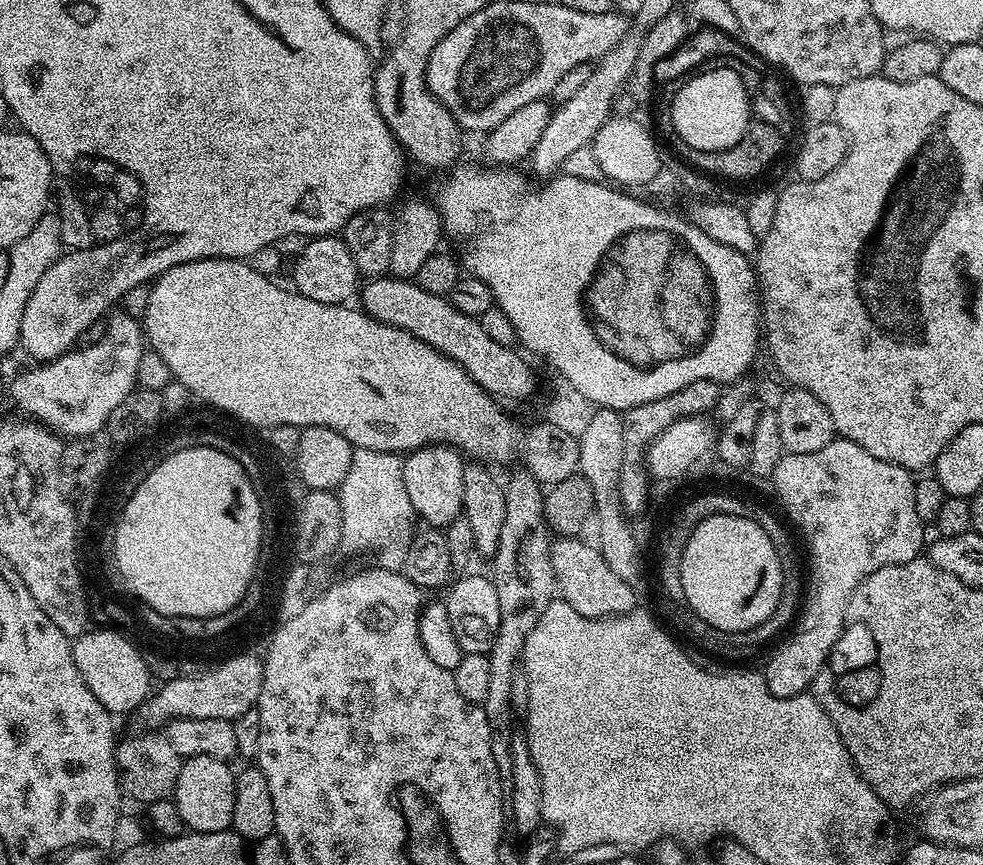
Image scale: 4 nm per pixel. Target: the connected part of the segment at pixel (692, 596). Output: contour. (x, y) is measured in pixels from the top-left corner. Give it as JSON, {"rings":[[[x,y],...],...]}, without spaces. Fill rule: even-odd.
{"rings":[[[705,515],[704,528],[692,536],[692,544],[688,544],[688,556],[684,556],[684,588],[688,588],[688,600],[696,604],[696,612],[700,612],[700,616],[708,616],[712,624],[720,624],[720,628],[748,628],[748,624],[764,620],[772,604],[776,604],[781,567],[776,553],[777,545],[765,534],[762,526],[755,524],[749,517],[721,515]]]}

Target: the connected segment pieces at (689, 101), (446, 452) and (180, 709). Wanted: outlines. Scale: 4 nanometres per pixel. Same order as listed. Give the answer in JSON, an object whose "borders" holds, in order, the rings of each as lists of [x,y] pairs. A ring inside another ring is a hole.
{"borders":[[[[735,67],[733,69],[712,68],[709,70],[709,72],[704,71],[706,70],[700,70],[693,74],[692,77],[690,78],[690,82],[687,82],[686,86],[684,86],[682,90],[679,90],[678,94],[673,98],[672,100],[673,128],[681,136],[682,141],[688,143],[690,146],[695,148],[695,150],[708,152],[726,150],[727,147],[734,146],[735,143],[738,143],[739,140],[742,139],[745,134],[747,134],[750,121],[753,119],[752,105],[748,98],[748,91],[746,90],[746,86],[742,82],[740,73],[739,71],[737,71]]],[[[430,444],[427,448],[418,448],[403,457],[402,482],[406,482],[406,494],[410,498],[410,506],[417,517],[425,521],[425,525],[441,530],[447,529],[449,524],[461,519],[463,506],[463,470],[466,460],[455,448],[444,444]]],[[[232,654],[227,659],[221,659],[211,670],[199,675],[178,677],[161,683],[145,700],[142,709],[145,725],[164,726],[170,718],[218,718],[234,721],[246,710],[256,707],[256,700],[262,690],[264,665],[254,655],[238,656]]]]}

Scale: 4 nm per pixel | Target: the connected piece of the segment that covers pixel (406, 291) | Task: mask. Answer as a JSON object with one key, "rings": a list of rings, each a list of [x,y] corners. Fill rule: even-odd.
{"rings":[[[386,275],[369,279],[361,289],[361,298],[361,307],[368,315],[384,324],[406,329],[431,348],[452,358],[494,398],[524,400],[535,392],[536,376],[520,356],[522,354],[515,347],[501,346],[494,338],[489,338],[477,317],[455,310],[447,297],[426,292],[414,280]]]}

